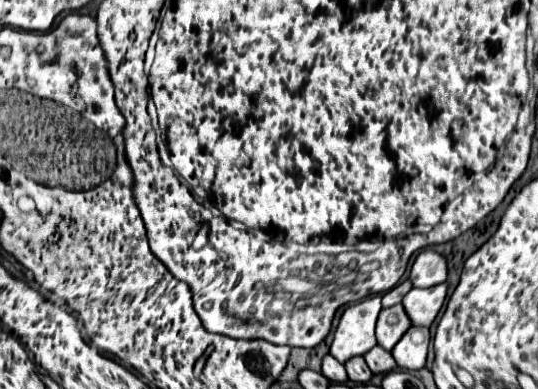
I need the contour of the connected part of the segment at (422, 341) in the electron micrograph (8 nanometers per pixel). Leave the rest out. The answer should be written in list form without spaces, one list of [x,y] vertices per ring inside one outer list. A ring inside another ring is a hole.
[[[409,327],[405,335],[399,339],[399,343],[391,349],[391,355],[395,357],[399,367],[417,371],[425,365],[429,341],[431,337],[427,327]]]

